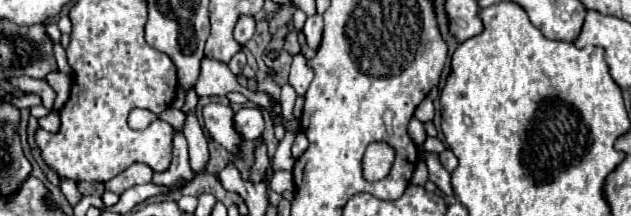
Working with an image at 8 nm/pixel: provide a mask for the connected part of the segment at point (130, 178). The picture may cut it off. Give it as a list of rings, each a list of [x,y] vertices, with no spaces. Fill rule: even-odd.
[[[135,163],[131,167],[127,167],[123,173],[115,175],[111,181],[105,183],[107,191],[113,191],[117,195],[121,195],[125,189],[133,187],[133,185],[141,185],[141,183],[149,183],[153,177],[153,169],[143,165],[143,163]]]

